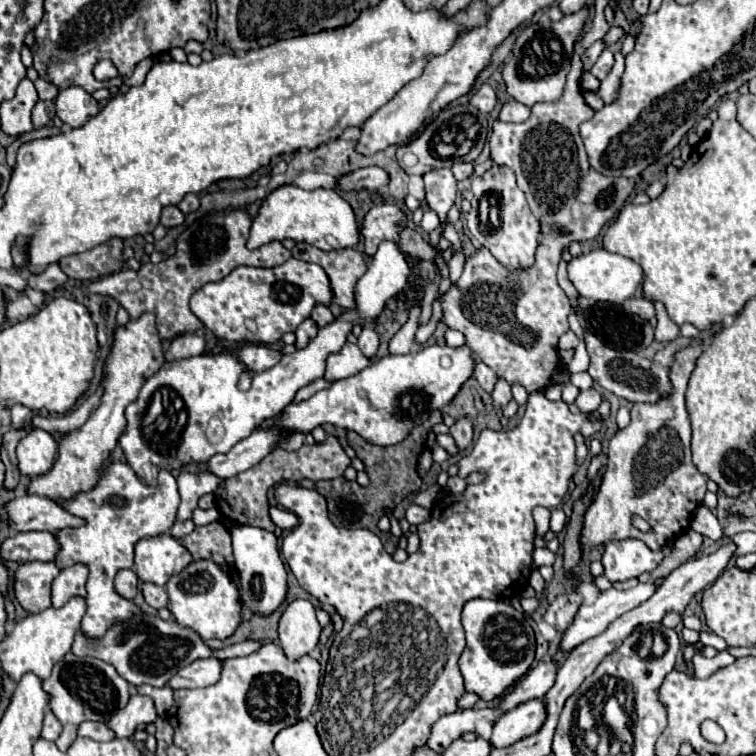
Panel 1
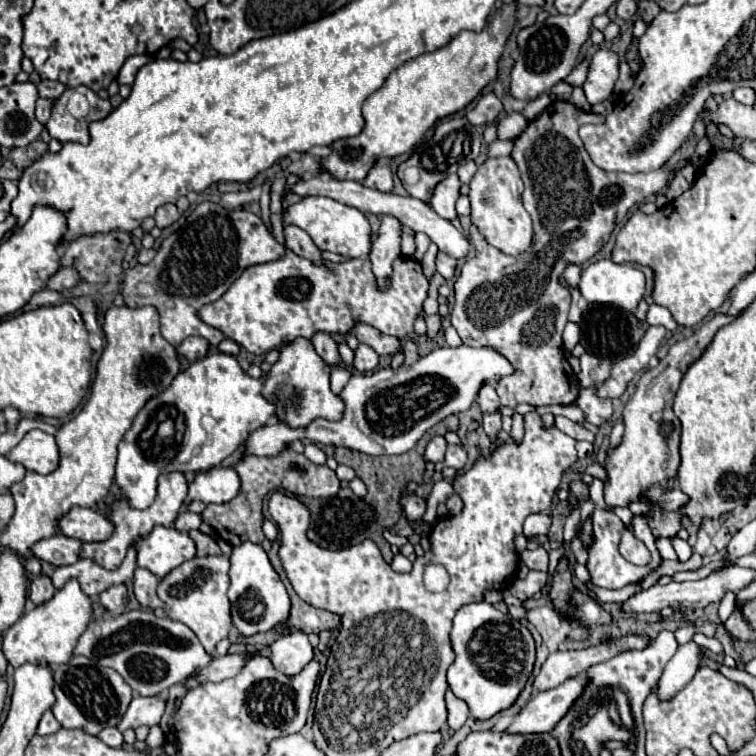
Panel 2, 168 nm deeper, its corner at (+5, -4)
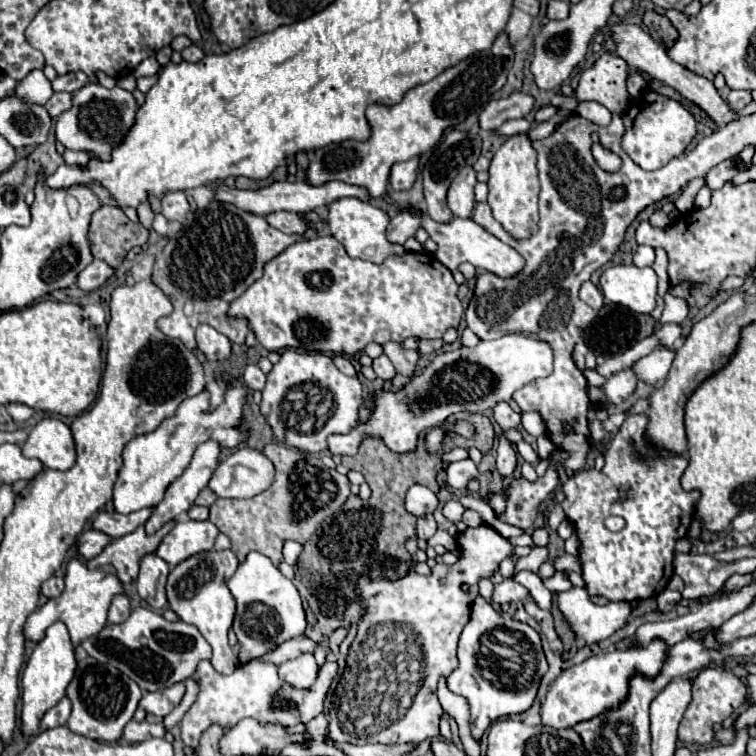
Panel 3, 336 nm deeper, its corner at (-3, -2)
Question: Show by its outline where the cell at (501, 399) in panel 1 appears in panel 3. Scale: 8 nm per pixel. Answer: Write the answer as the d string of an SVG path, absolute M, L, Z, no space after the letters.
M506 432L500 434L498 438L498 458L496 458L496 466L500 470L502 476L510 478L514 468L516 468L516 452L514 452L514 446L508 442L506 438Z

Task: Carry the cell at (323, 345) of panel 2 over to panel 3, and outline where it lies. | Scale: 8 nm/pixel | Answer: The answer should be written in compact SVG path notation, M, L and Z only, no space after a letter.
M336 354L336 356L332 358L332 362L334 362L334 364L336 364L336 368L338 368L340 372L344 372L346 376L356 376L356 370L354 370L352 362L350 362L346 356L342 356L342 354Z

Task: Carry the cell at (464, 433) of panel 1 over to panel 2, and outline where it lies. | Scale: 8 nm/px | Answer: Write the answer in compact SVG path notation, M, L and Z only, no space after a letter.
M448 446L446 458L436 466L438 472L442 472L444 468L454 468L454 470L462 470L466 464L466 450L462 446Z

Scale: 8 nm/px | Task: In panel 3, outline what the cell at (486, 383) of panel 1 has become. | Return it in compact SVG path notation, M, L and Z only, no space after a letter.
M498 402L494 406L494 420L500 424L502 430L510 430L512 426L520 426L520 414L516 414L508 402Z

